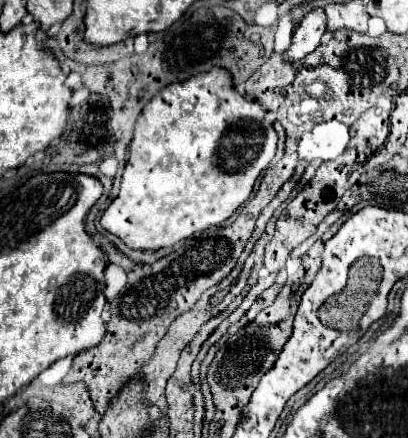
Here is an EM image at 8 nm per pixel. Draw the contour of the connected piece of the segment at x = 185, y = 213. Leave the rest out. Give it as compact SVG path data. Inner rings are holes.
M215 67L187 81L173 83L143 107L129 143L121 191L103 211L99 223L131 249L157 251L161 247L171 247L197 231L221 225L229 219L235 209L251 197L259 173L269 167L275 155L275 147L277 135L273 125L265 121L265 111L259 103L245 99L233 89L227 69Z

